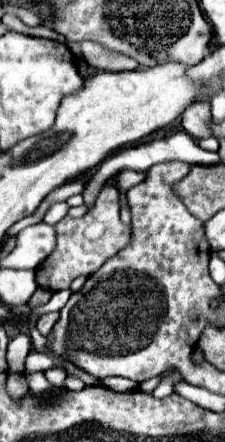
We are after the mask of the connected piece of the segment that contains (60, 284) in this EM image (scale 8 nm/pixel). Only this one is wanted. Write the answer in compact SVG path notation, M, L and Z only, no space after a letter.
M109 183L109 193L99 193L95 207L81 218L66 215L55 225L56 246L51 255L37 267L35 281L49 291L69 289L71 281L79 275L93 275L109 257L129 245L131 229L119 221L119 191Z

